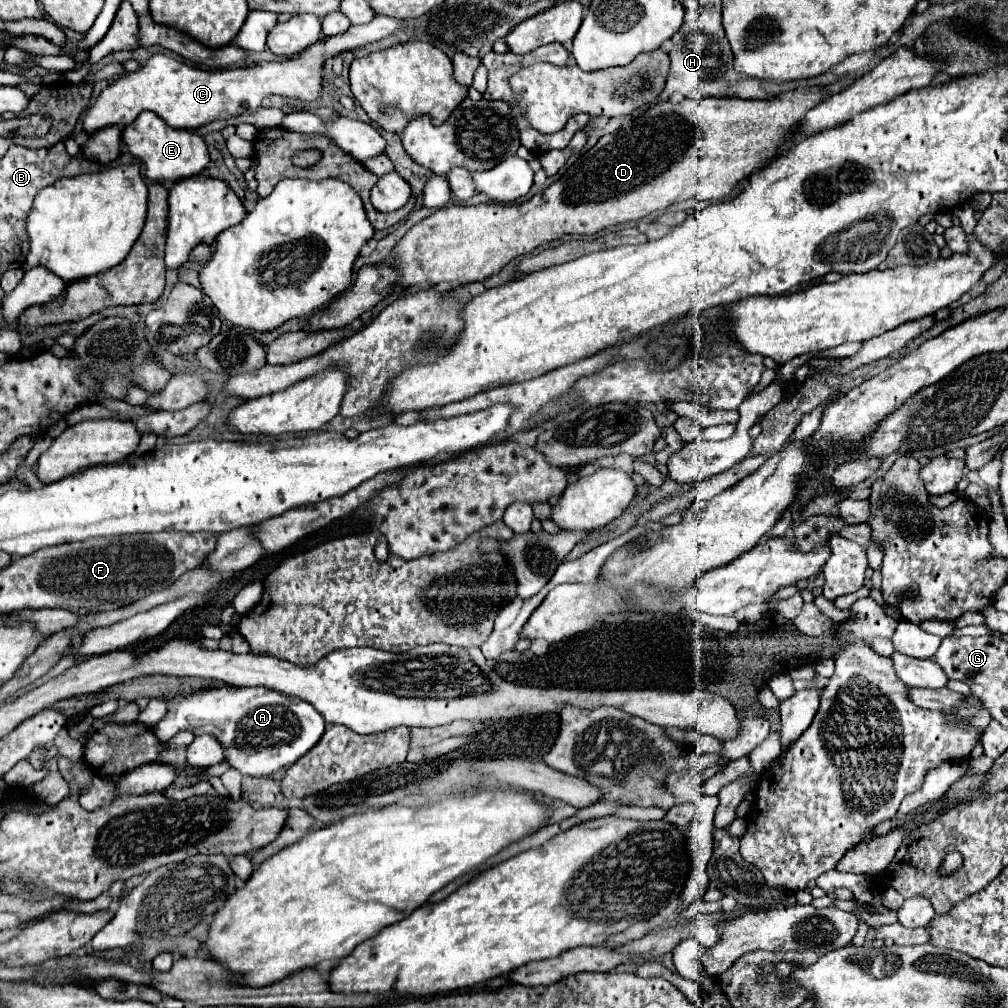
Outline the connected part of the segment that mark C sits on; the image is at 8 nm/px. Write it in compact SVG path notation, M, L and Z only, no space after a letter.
M376 16L368 24L352 26L338 36L326 36L318 44L312 44L310 48L302 50L300 56L292 56L282 62L258 62L232 70L198 70L166 54L156 54L140 70L132 74L122 74L118 80L114 80L108 88L102 90L102 94L84 118L84 128L86 132L96 132L98 128L114 124L128 126L140 112L150 110L174 128L196 130L208 122L238 116L244 110L258 110L262 100L272 94L302 102L314 102L322 96L322 68L330 58L390 36L400 28L400 24L402 22L396 18Z

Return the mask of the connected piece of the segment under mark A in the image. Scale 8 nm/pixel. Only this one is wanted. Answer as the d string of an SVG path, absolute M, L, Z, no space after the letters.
M208 688L194 696L174 696L166 704L166 716L154 726L158 740L170 742L178 732L212 734L224 746L226 762L246 776L270 776L280 768L290 768L320 740L326 726L312 704L268 688Z

